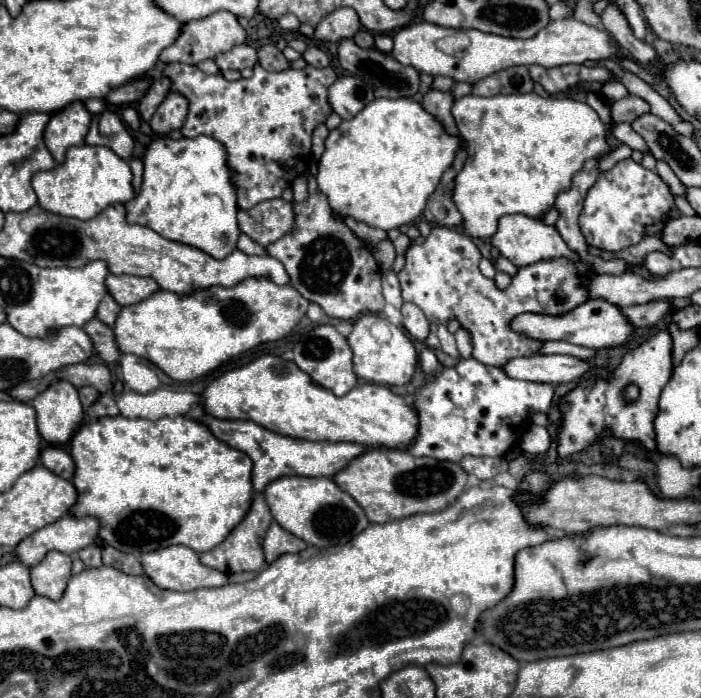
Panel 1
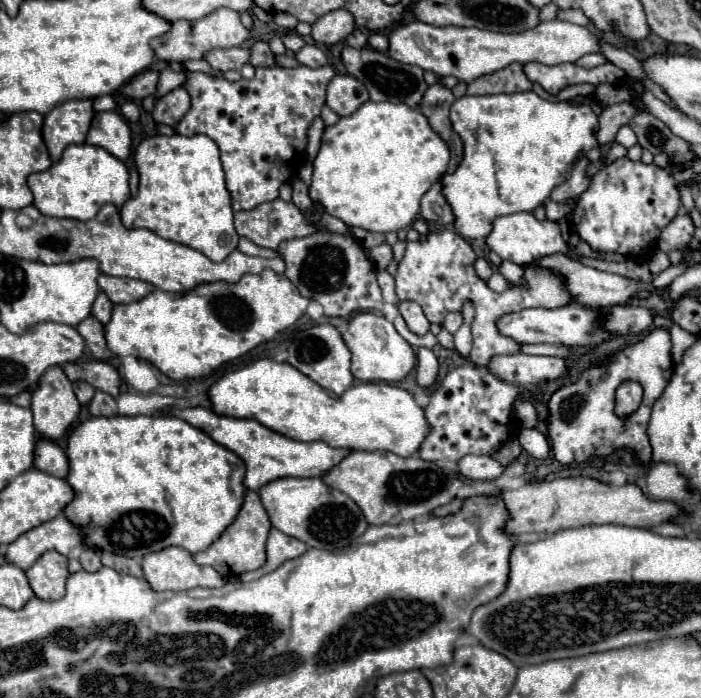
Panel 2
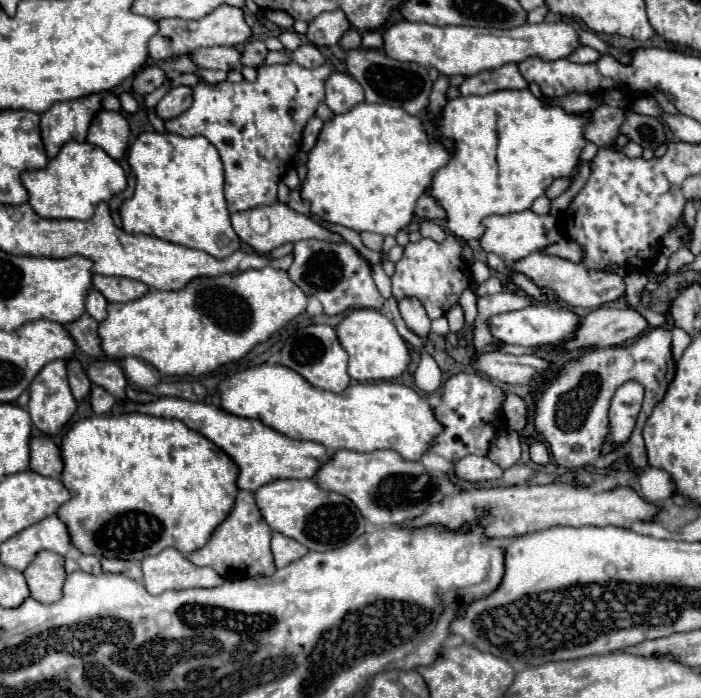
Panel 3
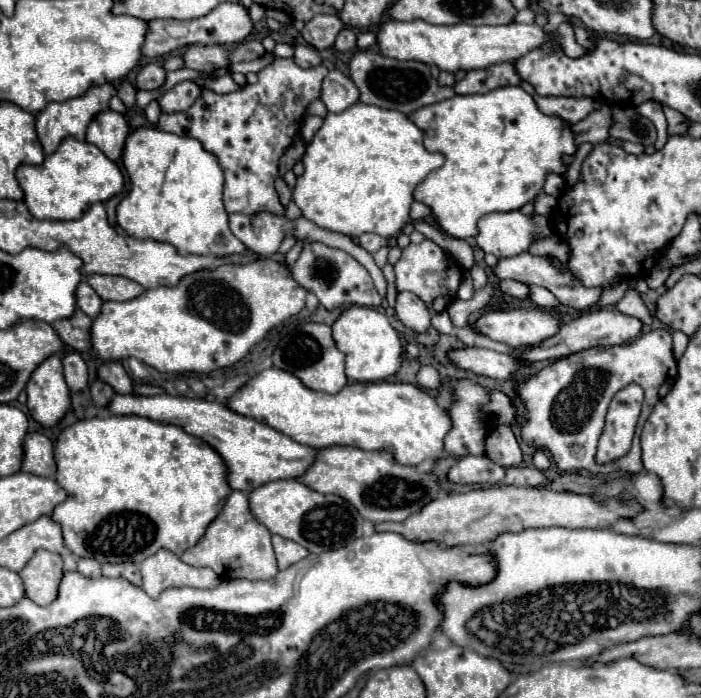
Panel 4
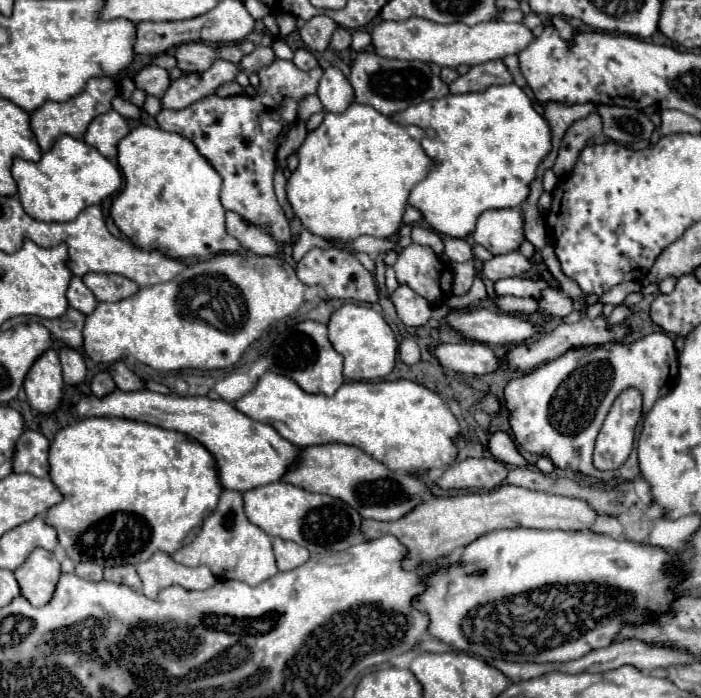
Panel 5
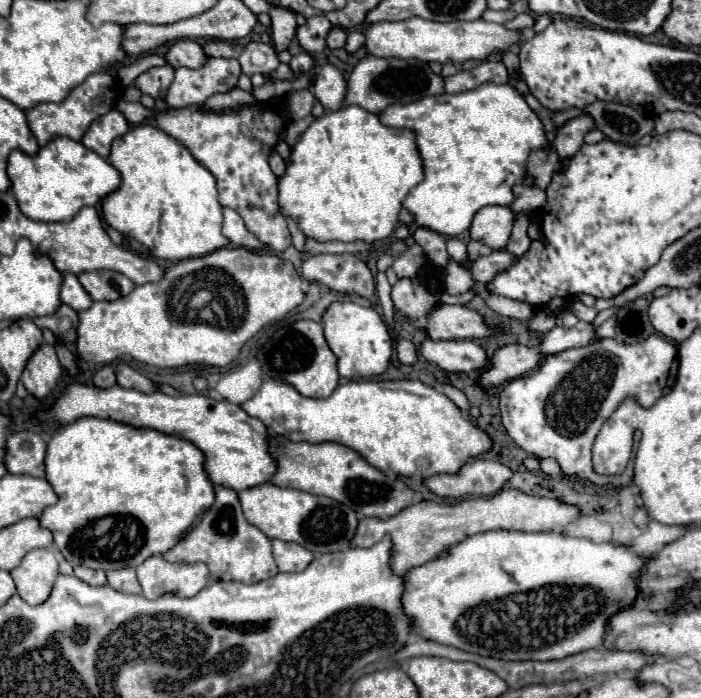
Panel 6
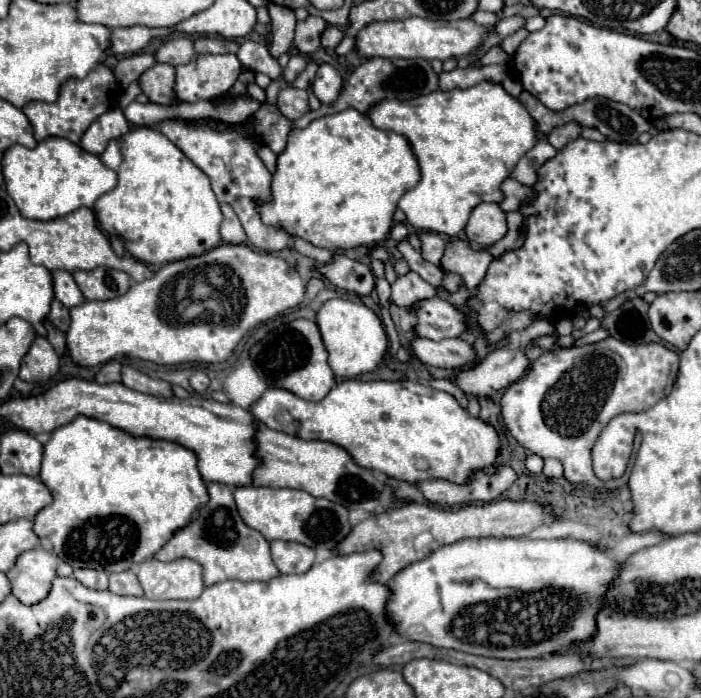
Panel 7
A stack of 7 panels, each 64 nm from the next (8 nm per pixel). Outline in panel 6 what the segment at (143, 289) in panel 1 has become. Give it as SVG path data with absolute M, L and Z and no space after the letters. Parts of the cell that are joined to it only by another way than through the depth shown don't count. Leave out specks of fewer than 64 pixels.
M100 270L100 272L84 272L78 276L84 290L94 300L118 300L134 290L134 282L126 278L124 274L112 272L112 270Z

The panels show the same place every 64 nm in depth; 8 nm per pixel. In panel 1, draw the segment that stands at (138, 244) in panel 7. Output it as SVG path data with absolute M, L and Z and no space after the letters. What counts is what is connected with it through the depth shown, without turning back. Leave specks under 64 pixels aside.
M168 138L154 140L144 154L144 180L136 198L126 202L128 222L156 230L160 236L200 248L214 258L236 250L240 228L236 222L238 202L226 148L210 138Z

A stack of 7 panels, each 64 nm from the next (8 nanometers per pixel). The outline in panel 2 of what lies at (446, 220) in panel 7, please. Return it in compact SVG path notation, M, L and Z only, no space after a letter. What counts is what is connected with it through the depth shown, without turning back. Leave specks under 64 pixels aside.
M536 92L462 96L452 104L450 120L464 142L464 160L454 174L448 174L444 194L448 194L448 202L452 202L452 210L456 210L456 232L468 240L486 238L498 216L534 212L538 206L544 206L550 192L568 178L574 160L580 160L588 150L598 146L598 116L588 104L548 102Z

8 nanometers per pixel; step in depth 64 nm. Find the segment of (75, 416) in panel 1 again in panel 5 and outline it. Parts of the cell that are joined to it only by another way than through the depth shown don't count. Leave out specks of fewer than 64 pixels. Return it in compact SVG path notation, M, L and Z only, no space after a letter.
M46 350L32 366L24 380L24 390L32 410L40 414L54 414L64 396L62 368L56 350Z

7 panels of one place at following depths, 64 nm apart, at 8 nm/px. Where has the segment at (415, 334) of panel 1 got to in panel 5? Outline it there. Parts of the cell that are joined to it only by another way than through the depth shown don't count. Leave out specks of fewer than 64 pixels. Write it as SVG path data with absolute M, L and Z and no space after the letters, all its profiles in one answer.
M398 286L390 300L394 302L398 316L406 326L424 326L430 322L432 306L408 286Z

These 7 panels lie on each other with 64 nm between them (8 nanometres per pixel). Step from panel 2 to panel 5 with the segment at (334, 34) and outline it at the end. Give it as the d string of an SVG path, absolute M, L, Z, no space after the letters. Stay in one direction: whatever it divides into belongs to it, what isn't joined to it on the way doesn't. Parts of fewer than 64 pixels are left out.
M316 16L312 20L308 20L302 28L300 28L300 36L304 40L304 44L314 50L314 52L322 52L328 48L332 32L338 28L338 24L328 18L328 16Z

